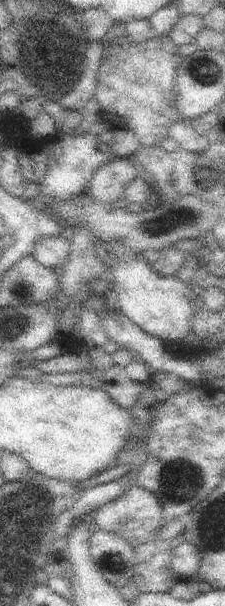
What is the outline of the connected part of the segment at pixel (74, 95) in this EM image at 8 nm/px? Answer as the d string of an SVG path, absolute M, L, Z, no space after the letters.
M102 39L92 41L92 43L88 45L84 69L82 69L82 75L80 75L78 83L58 101L58 103L62 105L62 109L82 111L82 109L86 107L86 103L96 95L100 59L102 59Z

